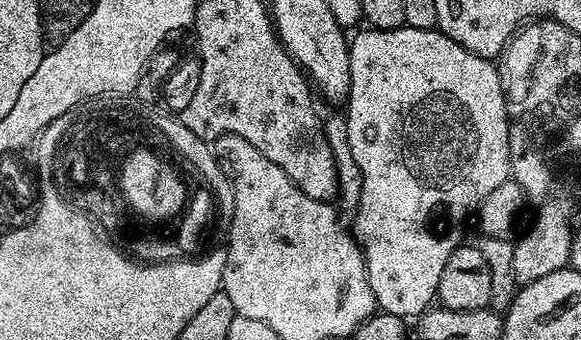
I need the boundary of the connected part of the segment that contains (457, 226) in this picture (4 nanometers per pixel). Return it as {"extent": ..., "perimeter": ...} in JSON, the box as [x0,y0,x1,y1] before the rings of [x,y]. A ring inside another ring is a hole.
{"extent":[346,26,512,318],"perimeter":[[[407,26],[402,28],[395,28],[394,30],[382,30],[381,28],[369,27],[368,32],[357,31],[351,37],[348,45],[348,53],[350,54],[350,94],[346,101],[346,119],[348,121],[348,141],[350,142],[350,154],[354,154],[354,162],[358,162],[358,170],[362,174],[362,198],[360,199],[359,208],[355,209],[354,216],[356,216],[356,232],[354,228],[354,236],[360,246],[360,251],[364,253],[364,265],[366,266],[366,274],[370,282],[370,290],[374,290],[374,298],[376,299],[376,307],[381,312],[389,312],[401,318],[419,317],[421,314],[428,311],[430,305],[436,300],[436,291],[438,290],[438,278],[442,278],[442,270],[446,267],[446,262],[450,262],[450,254],[454,254],[454,250],[459,248],[464,236],[464,223],[468,220],[468,215],[475,213],[490,193],[496,189],[497,186],[502,186],[502,182],[510,179],[512,170],[512,159],[510,158],[510,138],[508,133],[510,131],[510,117],[507,112],[507,104],[504,101],[502,92],[502,83],[499,82],[499,70],[497,65],[491,59],[474,54],[470,50],[466,50],[462,46],[458,46],[458,42],[454,42],[445,32],[441,32],[436,28],[427,28],[426,30],[418,30],[417,28],[409,28]]]}

